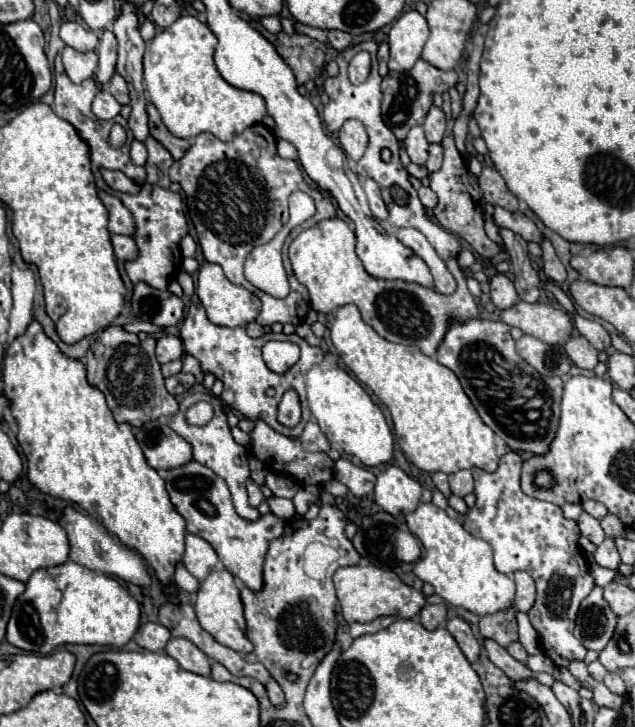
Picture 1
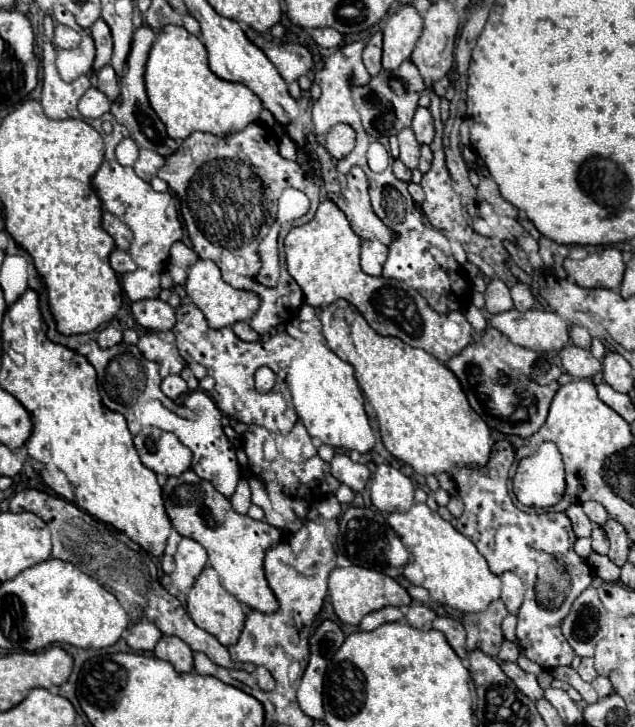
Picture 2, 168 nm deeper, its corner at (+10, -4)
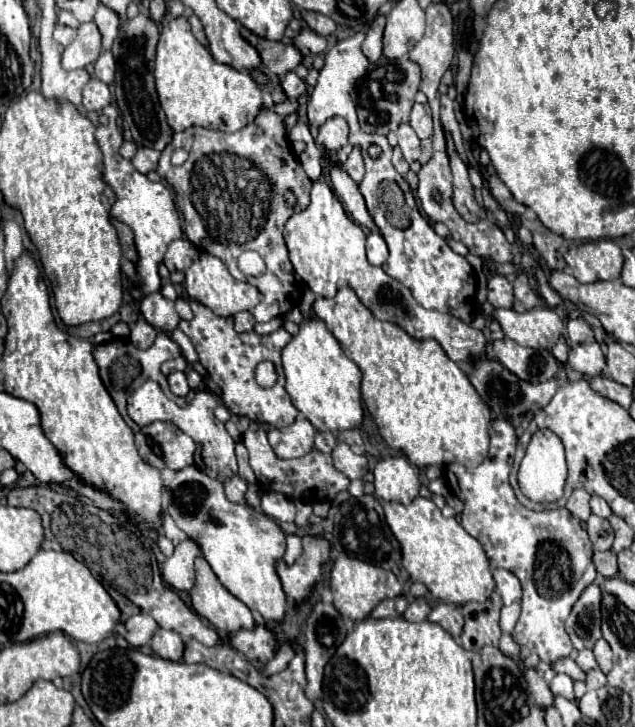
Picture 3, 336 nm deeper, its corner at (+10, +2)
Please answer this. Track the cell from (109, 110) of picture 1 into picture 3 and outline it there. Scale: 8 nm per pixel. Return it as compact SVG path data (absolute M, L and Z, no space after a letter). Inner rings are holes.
M91 79L85 87L83 87L83 107L87 111L101 111L105 105L109 105L111 95L109 95L109 87L99 81L99 79Z

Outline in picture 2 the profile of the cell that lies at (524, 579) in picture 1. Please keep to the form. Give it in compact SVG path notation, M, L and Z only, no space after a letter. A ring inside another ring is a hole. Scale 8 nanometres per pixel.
M511 571L501 573L501 583L503 583L503 591L501 591L501 601L507 605L509 613L515 615L521 607L523 601L523 593L525 593L525 583Z

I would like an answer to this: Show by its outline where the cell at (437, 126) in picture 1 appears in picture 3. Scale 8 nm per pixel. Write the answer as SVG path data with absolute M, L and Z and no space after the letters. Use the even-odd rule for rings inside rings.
M415 103L413 105L413 111L411 111L411 119L409 119L409 125L415 129L415 133L417 133L417 137L419 139L427 139L427 137L431 137L431 113L429 113L429 109L425 107L425 105L419 105L419 103Z

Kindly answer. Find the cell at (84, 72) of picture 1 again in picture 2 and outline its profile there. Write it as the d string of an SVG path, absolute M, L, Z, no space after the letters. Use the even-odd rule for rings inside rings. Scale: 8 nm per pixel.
M85 35L83 41L79 43L79 47L57 53L57 71L59 71L63 81L71 83L79 75L91 71L93 59L95 59L93 39L89 35Z

